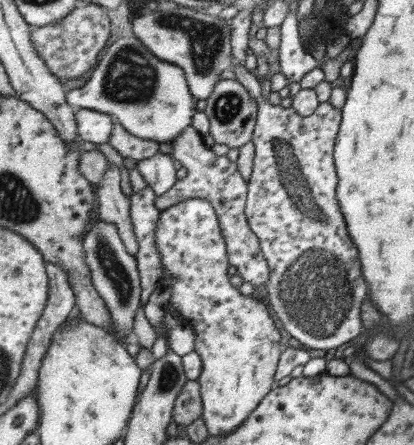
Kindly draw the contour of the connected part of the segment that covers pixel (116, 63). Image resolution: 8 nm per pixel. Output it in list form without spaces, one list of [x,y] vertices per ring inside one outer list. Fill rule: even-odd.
[[[119,38],[107,46],[105,54],[97,65],[85,85],[71,90],[66,90],[65,103],[76,109],[87,109],[94,112],[107,114],[115,119],[129,134],[145,139],[170,143],[178,134],[190,125],[193,113],[197,112],[196,100],[189,92],[184,72],[180,66],[159,60],[153,56],[137,38]]]

